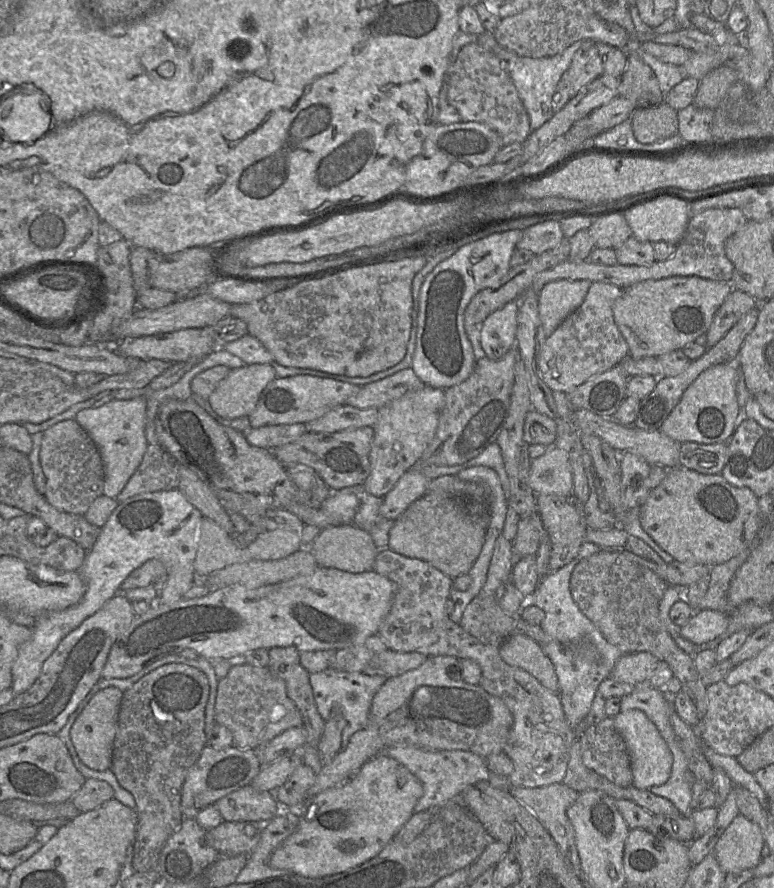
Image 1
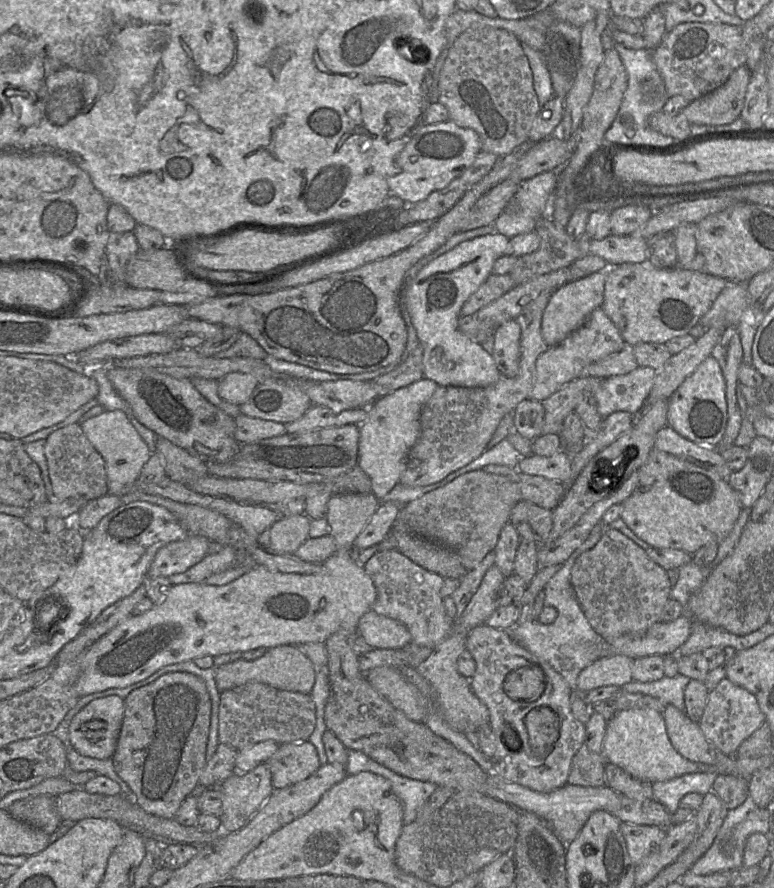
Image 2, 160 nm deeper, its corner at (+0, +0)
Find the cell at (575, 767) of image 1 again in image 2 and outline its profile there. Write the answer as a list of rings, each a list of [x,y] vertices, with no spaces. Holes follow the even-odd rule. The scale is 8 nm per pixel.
[[[584,743],[572,759],[568,784],[579,787],[605,786],[605,762]]]

